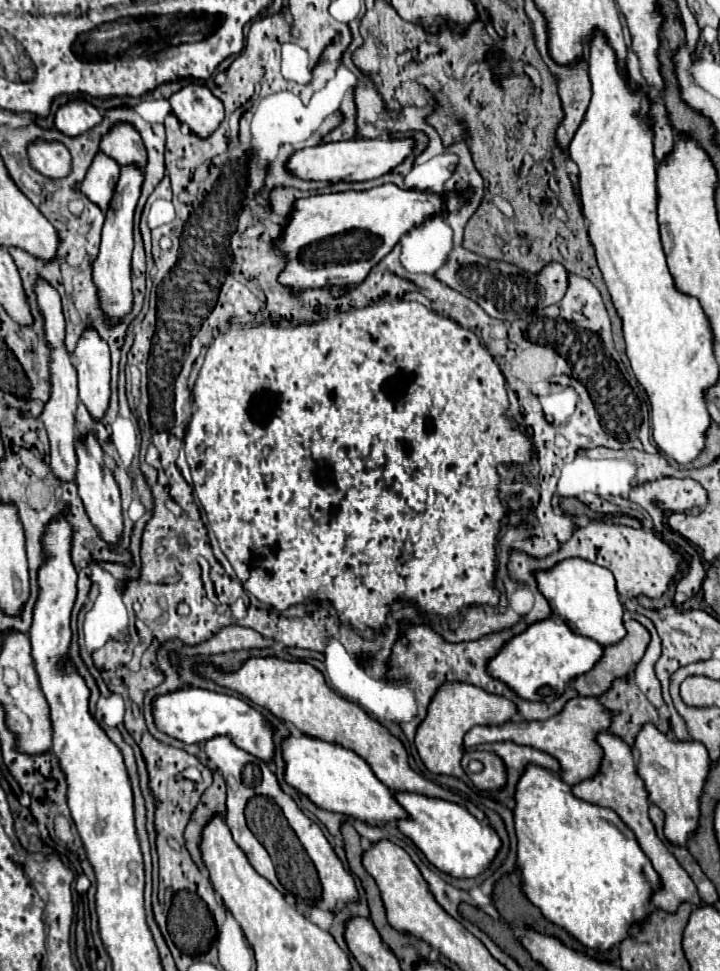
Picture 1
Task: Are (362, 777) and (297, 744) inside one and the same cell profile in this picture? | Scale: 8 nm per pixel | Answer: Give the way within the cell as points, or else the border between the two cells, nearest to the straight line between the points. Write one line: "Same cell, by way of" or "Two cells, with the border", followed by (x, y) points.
Same cell, by way of (359, 774), (323, 767), (307, 762)

